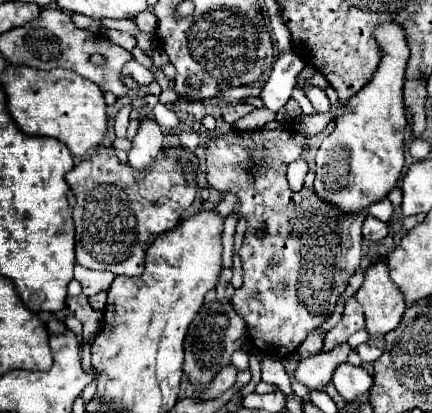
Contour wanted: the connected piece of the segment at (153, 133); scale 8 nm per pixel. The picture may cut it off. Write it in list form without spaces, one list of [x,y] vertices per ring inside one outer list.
[[[144,118],[140,122],[140,130],[136,138],[132,140],[132,150],[128,152],[128,164],[136,170],[144,170],[162,150],[162,138],[164,134],[160,126],[154,120]]]

